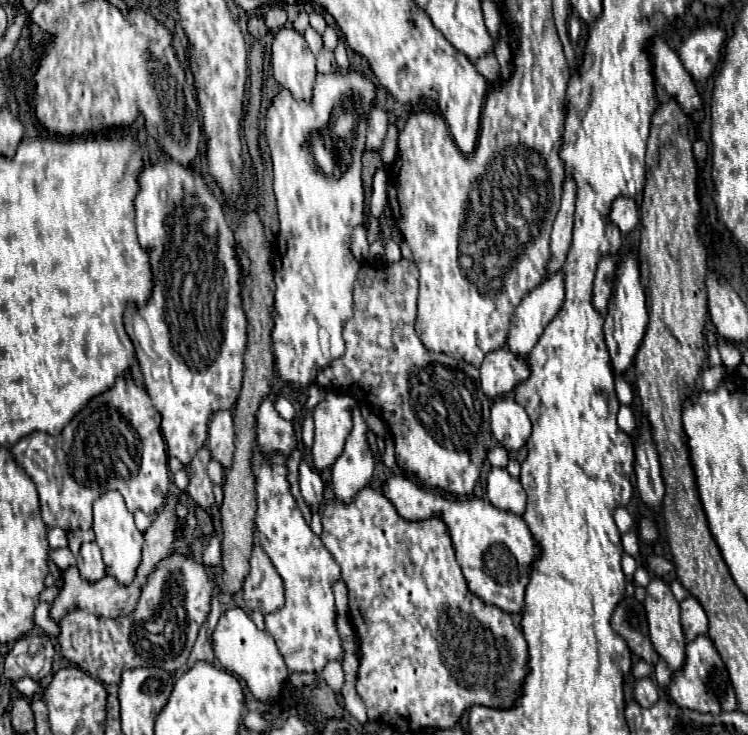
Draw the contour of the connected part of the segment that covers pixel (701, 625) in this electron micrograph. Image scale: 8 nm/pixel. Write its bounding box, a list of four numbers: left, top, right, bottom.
[681,596,709,642]

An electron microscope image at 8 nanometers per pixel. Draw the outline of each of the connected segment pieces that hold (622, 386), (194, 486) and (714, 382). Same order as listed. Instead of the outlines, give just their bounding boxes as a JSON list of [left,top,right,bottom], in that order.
[[615,376,633,406],[187,446,215,508],[701,366,726,391]]

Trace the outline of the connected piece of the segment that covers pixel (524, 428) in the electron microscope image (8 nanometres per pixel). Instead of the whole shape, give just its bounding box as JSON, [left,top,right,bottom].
[491,396,531,450]

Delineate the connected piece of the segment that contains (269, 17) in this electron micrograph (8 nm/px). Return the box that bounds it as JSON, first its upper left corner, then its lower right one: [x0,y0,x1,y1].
[265,6,287,34]

